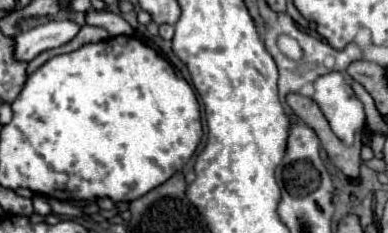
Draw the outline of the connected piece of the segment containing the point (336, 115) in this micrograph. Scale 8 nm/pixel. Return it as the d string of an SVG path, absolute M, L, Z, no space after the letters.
M329 72L319 76L313 86L313 100L325 114L331 130L347 146L353 144L355 132L365 126L365 112L363 104L347 84L345 76L341 72Z

